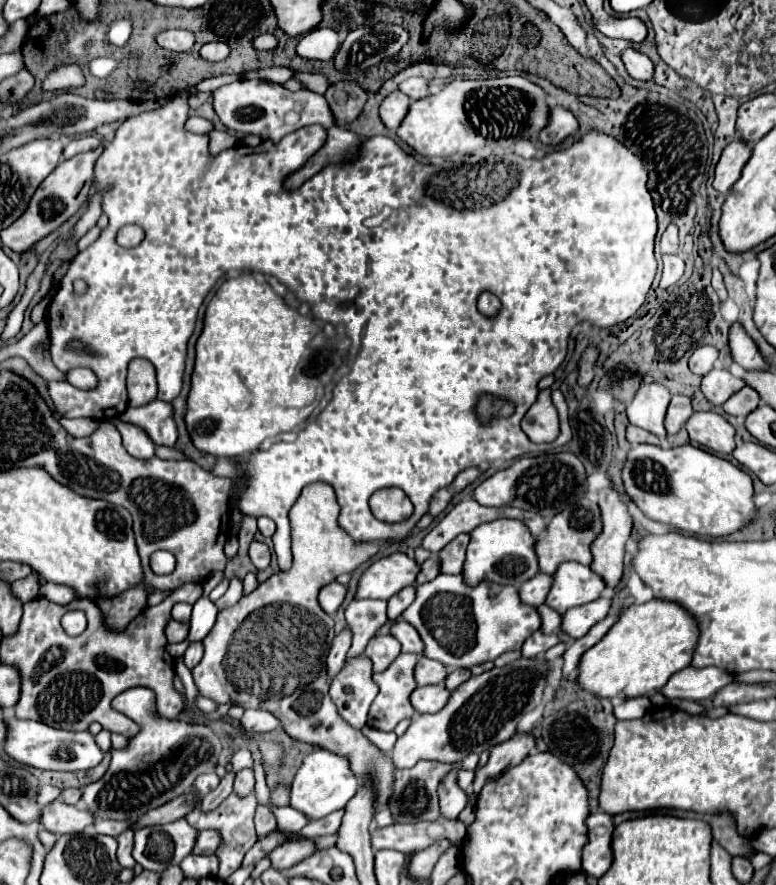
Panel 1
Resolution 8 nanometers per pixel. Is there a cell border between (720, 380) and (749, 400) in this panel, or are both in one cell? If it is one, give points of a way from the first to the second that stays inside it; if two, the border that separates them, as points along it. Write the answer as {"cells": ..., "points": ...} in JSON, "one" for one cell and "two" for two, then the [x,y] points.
{"cells":"two","points":[[722,406],[733,393],[736,393],[736,390],[742,389],[746,384]]}

